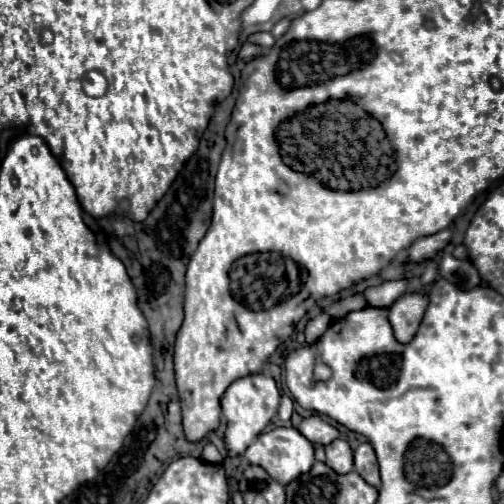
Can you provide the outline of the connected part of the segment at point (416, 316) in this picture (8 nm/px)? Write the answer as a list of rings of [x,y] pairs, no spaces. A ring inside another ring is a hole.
[[[403,293],[389,307],[389,321],[399,343],[409,343],[419,329],[429,299],[421,293]]]

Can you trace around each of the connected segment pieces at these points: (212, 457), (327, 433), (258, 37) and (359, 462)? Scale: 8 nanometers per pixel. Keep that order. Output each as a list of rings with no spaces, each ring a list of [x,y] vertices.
[[[207,443],[205,447],[203,447],[203,453],[201,453],[201,459],[203,461],[207,461],[207,463],[221,463],[223,461],[223,457],[221,457],[221,453],[211,445],[211,443]]]
[[[319,415],[305,417],[297,429],[299,429],[311,443],[319,443],[319,445],[329,445],[331,441],[339,439],[339,431],[337,431],[333,425],[329,425],[327,421],[323,421]]]
[[[253,33],[253,35],[247,37],[247,41],[249,43],[255,43],[255,45],[261,45],[263,49],[273,47],[273,43],[275,43],[275,39],[273,39],[271,33]]]
[[[361,443],[355,449],[355,471],[373,487],[381,485],[381,477],[379,477],[379,465],[377,465],[377,457],[375,451],[369,443]]]

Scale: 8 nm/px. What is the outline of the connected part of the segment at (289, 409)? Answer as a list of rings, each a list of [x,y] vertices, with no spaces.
[[[283,395],[277,415],[279,415],[281,421],[289,421],[289,419],[291,419],[291,413],[293,413],[293,399],[291,399],[289,395]]]

